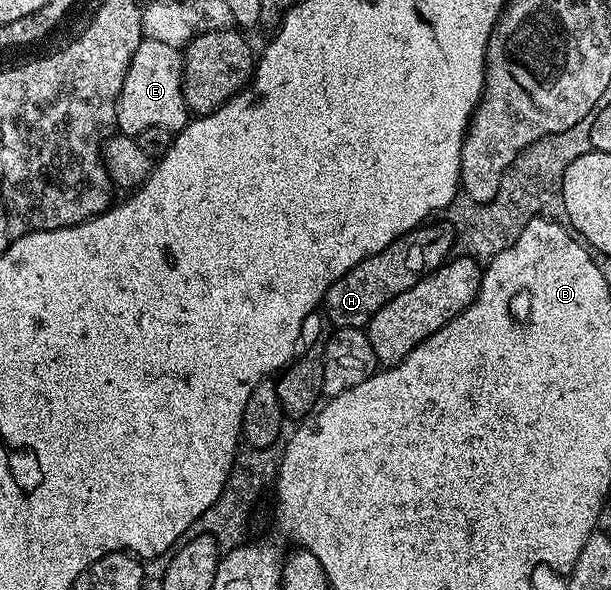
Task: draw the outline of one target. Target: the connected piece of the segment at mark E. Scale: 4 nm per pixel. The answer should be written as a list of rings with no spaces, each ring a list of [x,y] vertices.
[[[142,37],[121,85],[121,95],[117,97],[117,130],[125,136],[136,136],[143,128],[152,126],[174,132],[182,130],[191,121],[181,86],[184,75],[183,54],[178,47]]]

